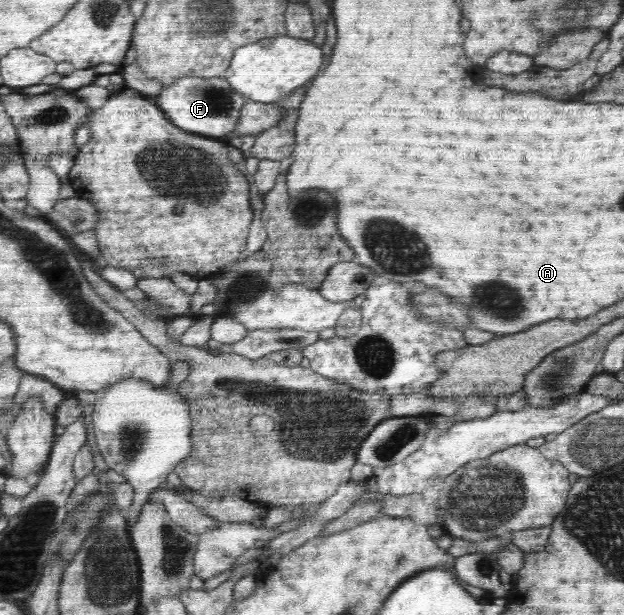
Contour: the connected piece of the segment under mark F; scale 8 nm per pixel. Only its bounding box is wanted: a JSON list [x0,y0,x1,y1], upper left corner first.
[153,76,248,139]

